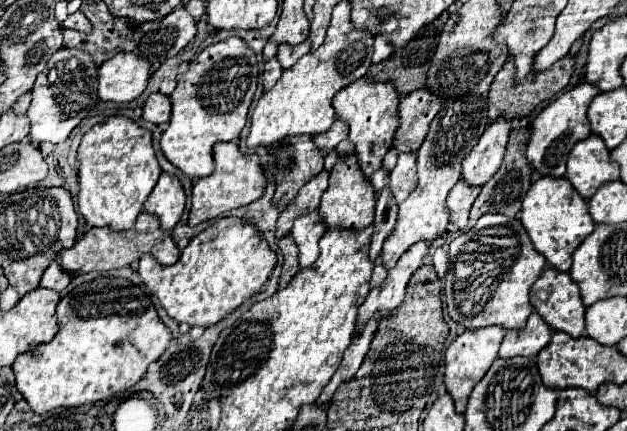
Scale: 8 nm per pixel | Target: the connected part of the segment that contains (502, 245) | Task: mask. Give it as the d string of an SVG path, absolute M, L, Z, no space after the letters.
M482 215L478 223L450 243L450 273L444 283L448 315L466 329L500 325L504 329L520 329L534 311L530 303L530 287L546 267L526 229L518 219L504 215Z

